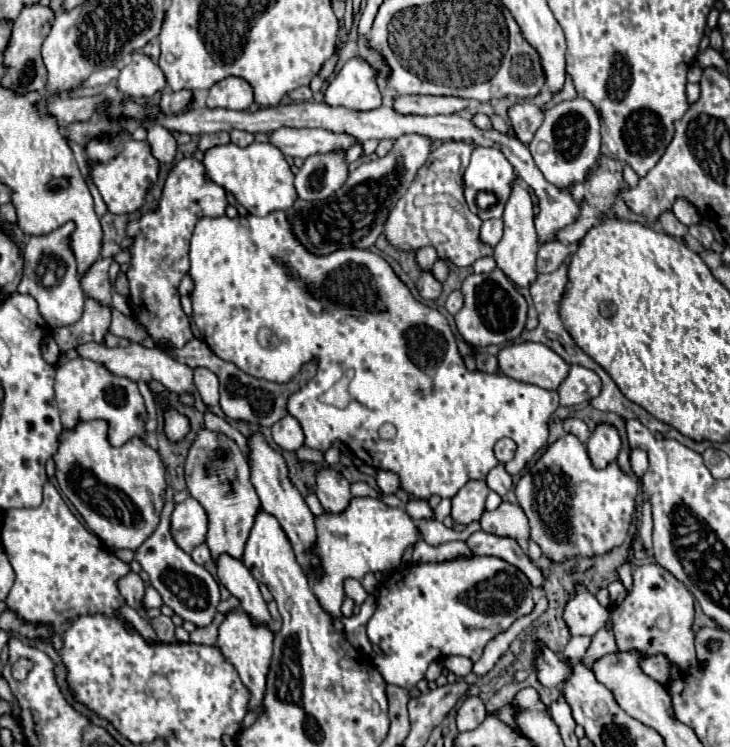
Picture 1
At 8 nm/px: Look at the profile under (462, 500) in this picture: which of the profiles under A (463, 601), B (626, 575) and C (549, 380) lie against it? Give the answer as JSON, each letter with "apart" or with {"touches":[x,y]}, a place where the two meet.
{"A":"apart","B":"apart","C":"apart"}

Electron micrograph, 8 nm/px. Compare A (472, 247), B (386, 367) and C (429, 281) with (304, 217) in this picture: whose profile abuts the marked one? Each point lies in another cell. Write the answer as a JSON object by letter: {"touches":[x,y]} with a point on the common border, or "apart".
{"A":{"touches":[405,191]},"B":{"touches":[309,251]},"C":"apart"}

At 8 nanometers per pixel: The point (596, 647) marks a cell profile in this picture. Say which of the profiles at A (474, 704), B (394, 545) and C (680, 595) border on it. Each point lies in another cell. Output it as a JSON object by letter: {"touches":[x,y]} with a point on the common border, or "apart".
{"A":"apart","B":"apart","C":{"touches":[613,635]}}

